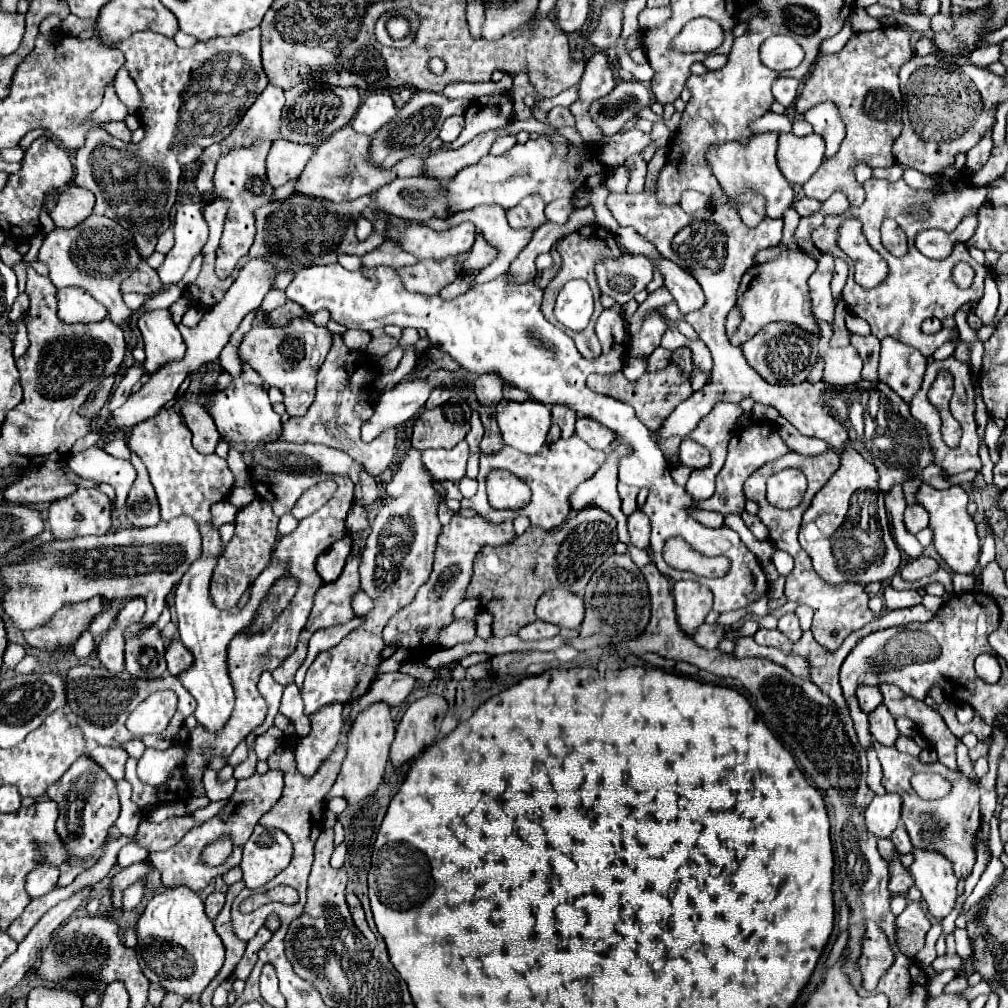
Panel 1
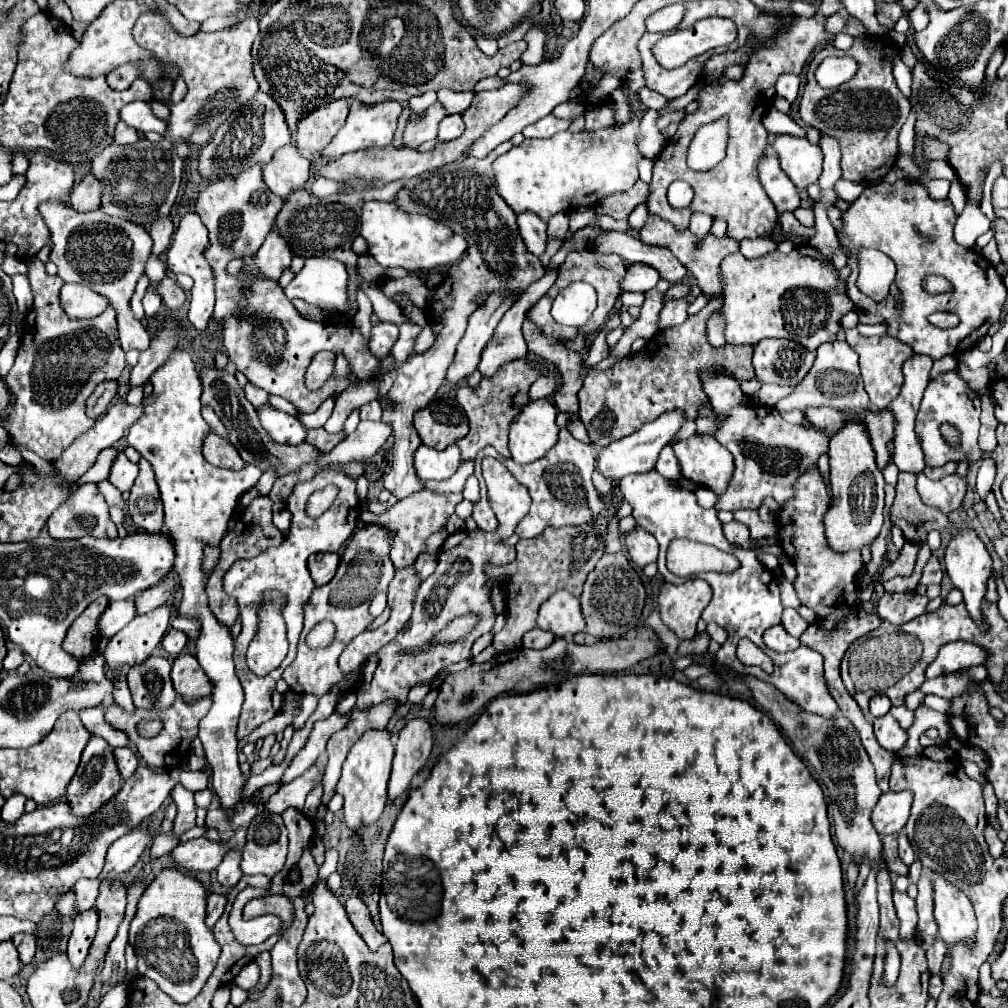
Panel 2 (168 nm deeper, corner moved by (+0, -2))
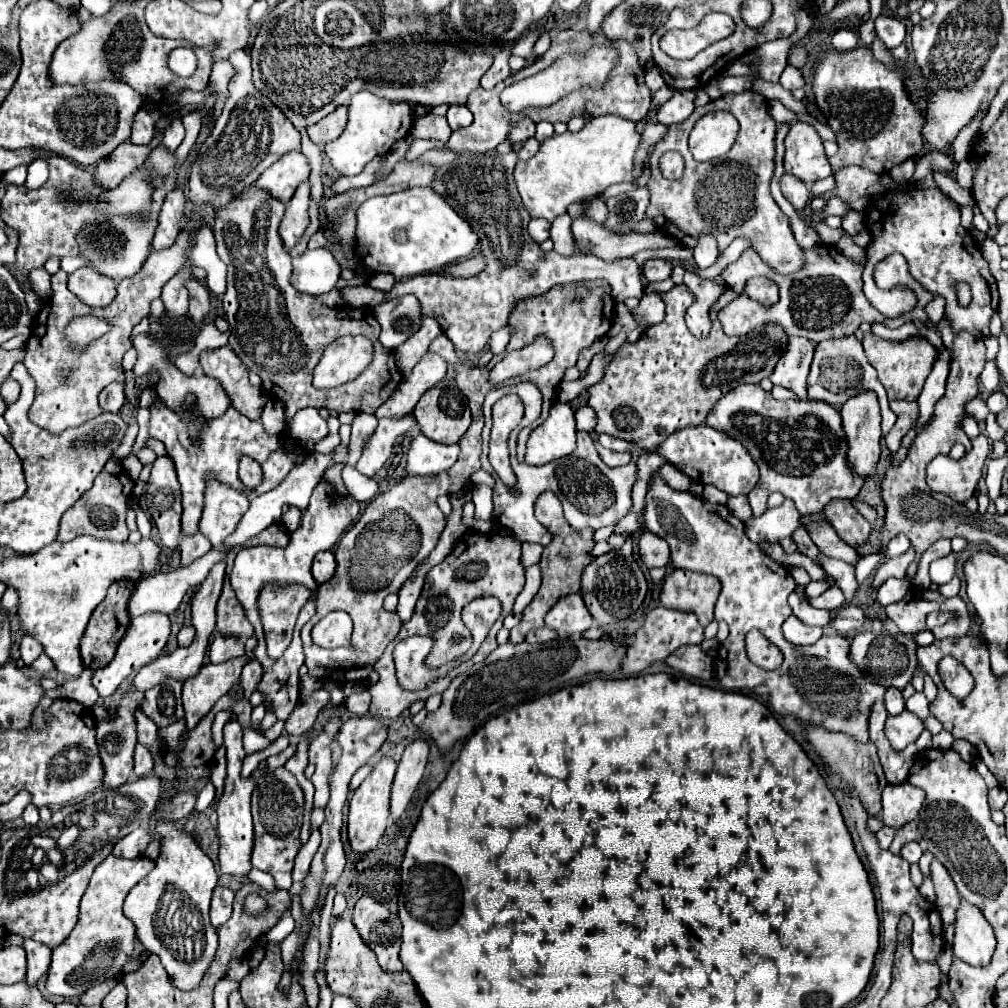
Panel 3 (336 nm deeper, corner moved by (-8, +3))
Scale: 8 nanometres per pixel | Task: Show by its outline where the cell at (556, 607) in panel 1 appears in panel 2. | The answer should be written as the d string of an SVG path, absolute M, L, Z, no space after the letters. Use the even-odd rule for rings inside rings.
M561 590L541 604L537 626L549 630L555 636L569 636L585 630L579 598Z

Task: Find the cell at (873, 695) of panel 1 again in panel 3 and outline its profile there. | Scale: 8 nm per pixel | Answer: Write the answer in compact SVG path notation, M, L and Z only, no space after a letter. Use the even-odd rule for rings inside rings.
M889 687L885 693L885 707L889 715L899 715L905 711L905 699L897 687Z

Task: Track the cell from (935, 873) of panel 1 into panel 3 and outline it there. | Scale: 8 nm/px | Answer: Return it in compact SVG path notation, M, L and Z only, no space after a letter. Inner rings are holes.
M961 901L955 925L957 929L951 945L953 955L973 967L989 965L997 941L993 927L985 921L981 911L975 905Z

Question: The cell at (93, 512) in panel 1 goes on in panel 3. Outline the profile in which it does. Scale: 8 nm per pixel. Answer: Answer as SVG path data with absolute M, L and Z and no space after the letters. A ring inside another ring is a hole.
M109 459L105 463L105 469L95 477L93 487L89 493L81 495L81 501L73 505L69 511L65 511L59 527L59 541L71 541L73 537L79 535L93 535L97 539L109 539L109 541L127 541L129 529L125 525L125 515L129 507L129 497L133 489L133 479L129 473L123 469L119 459Z

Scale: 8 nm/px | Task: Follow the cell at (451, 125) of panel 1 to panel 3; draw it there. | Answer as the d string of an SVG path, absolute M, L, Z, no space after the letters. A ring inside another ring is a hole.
M451 105L445 117L447 117L447 121L449 121L449 127L451 127L451 129L467 127L467 125L473 121L471 111L469 111L465 105Z

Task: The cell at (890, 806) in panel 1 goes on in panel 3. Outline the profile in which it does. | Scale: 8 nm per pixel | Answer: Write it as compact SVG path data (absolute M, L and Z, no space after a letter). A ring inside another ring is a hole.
M909 783L887 785L883 789L881 819L885 825L899 829L905 823L919 817L923 801L925 801L925 793L921 793L921 789L917 789L915 785Z

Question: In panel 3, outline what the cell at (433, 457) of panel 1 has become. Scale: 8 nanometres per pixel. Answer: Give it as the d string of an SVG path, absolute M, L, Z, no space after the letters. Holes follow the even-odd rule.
M417 435L407 453L407 471L413 475L435 475L453 467L459 457L459 445L443 445Z

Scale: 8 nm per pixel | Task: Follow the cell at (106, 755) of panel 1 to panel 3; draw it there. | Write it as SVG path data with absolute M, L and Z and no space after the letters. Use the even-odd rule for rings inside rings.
M137 743L137 749L135 749L135 775L137 777L143 777L147 773L151 773L153 769L153 755L147 747L143 747L141 743Z

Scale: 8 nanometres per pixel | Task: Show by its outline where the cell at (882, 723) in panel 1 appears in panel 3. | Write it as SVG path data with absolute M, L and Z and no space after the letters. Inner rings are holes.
M903 711L897 717L887 717L885 735L895 751L903 751L909 743L915 743L923 731L923 721L911 711Z

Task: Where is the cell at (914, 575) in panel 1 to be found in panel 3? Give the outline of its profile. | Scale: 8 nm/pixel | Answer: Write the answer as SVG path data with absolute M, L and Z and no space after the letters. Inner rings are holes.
M909 549L909 551L905 551L905 553L899 555L899 557L893 557L893 559L883 561L883 565L879 565L879 569L877 569L877 573L875 573L873 587L879 589L889 577L905 577L907 567L909 567L909 563L913 561L913 557L915 557L915 551Z

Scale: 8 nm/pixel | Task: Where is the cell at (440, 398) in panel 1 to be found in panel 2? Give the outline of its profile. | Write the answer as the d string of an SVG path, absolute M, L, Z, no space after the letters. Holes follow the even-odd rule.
M501 290L501 294L493 294L493 298L487 298L485 306L477 308L471 314L467 332L465 332L465 336L461 338L461 342L457 346L457 356L455 356L453 364L447 370L445 382L453 384L453 386L459 386L473 372L477 372L483 348L491 340L501 316L513 306L513 302L505 302L503 294L507 294L507 290Z

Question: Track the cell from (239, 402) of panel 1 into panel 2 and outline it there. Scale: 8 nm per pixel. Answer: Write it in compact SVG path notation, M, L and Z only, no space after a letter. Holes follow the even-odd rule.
M263 404L257 408L259 422L265 432L279 444L301 444L305 440L305 426L295 418L289 416L271 404Z

